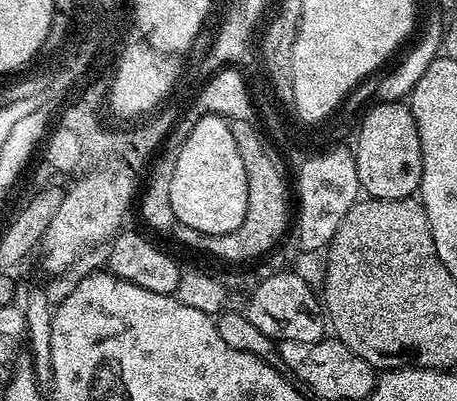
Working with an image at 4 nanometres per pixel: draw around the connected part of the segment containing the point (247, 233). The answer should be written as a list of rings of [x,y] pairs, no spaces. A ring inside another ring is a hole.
[[[238,146],[238,153],[242,156],[242,168],[246,168],[246,220],[242,220],[242,224],[234,232],[229,234],[203,234],[194,228],[186,228],[180,226],[184,231],[184,238],[188,238],[188,243],[196,242],[193,251],[206,252],[213,254],[216,258],[221,258],[224,262],[240,262],[236,264],[248,264],[252,257],[260,258],[267,250],[272,250],[280,242],[280,237],[288,230],[288,194],[290,198],[290,182],[284,179],[284,174],[280,171],[280,166],[271,158],[268,153],[269,147],[252,146],[252,150],[248,150],[248,146]]]

